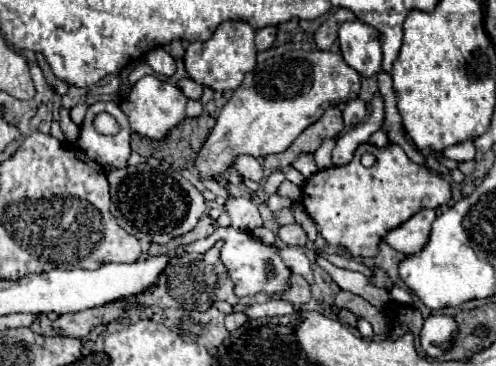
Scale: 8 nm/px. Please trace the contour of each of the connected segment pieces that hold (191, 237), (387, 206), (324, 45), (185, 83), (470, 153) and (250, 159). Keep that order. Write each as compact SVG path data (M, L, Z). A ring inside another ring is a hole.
M202 216L200 222L196 224L196 228L194 228L192 232L170 240L170 242L168 242L168 248L174 252L174 250L180 248L180 246L186 246L186 244L192 244L192 242L196 242L196 240L200 240L200 238L206 238L208 234L214 232L214 228L216 228L216 222L214 222L210 216Z
M368 142L360 144L350 164L318 170L302 186L302 204L316 222L320 236L332 246L346 248L354 258L374 258L378 244L392 228L398 228L422 208L448 204L450 198L450 184L414 164L398 144L388 144L386 148L376 148ZM364 152L376 156L372 168L360 164Z
M346 8L334 10L334 12L328 16L328 20L326 20L326 22L316 30L316 34L314 34L316 46L318 46L320 50L330 50L330 48L334 46L334 42L338 40L338 28L340 28L340 24L344 24L344 22L348 22L348 20L356 20L356 16L354 16L352 10L346 10Z
M182 78L182 80L178 82L178 86L180 86L180 90L182 90L188 98L200 100L200 96L202 96L202 86L196 84L192 78Z
M466 140L466 142L460 142L460 144L454 144L450 148L444 148L442 150L442 156L448 158L448 160L456 160L456 162L466 162L466 160L472 160L476 154L476 148L472 144L472 140Z
M236 156L236 160L234 160L232 166L238 170L240 176L250 178L254 182L260 182L264 178L262 166L260 166L260 162L254 156Z

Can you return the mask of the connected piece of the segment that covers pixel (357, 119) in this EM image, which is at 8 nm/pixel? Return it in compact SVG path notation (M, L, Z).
M362 98L350 100L344 106L344 124L346 124L346 128L352 128L352 124L360 124L366 114L368 114L368 106Z

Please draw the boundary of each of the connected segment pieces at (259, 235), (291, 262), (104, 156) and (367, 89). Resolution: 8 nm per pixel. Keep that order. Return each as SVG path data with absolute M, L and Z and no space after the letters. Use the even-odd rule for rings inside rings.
M260 226L252 232L252 236L256 236L256 240L260 240L260 244L272 244L274 248L278 248L280 244L276 244L276 236L268 226Z
M280 246L280 258L288 268L296 274L302 274L310 284L312 284L312 270L310 270L310 260L304 256L300 248L290 248L290 246Z
M96 102L88 108L86 118L80 126L80 136L78 136L78 146L88 154L90 160L96 160L100 166L114 166L114 168L124 168L128 158L130 158L130 124L124 112L116 102ZM108 112L112 114L118 124L120 132L116 136L102 136L94 130L92 120L96 114Z
M376 76L362 78L362 92L360 92L360 96L362 96L366 102L370 102L376 92L378 92L378 80L376 80Z

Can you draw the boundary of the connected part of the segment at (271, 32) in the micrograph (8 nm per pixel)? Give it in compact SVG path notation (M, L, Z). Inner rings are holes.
M266 26L266 28L256 30L256 48L258 48L258 52L262 52L262 50L272 46L272 42L276 38L276 32L278 32L276 26Z

